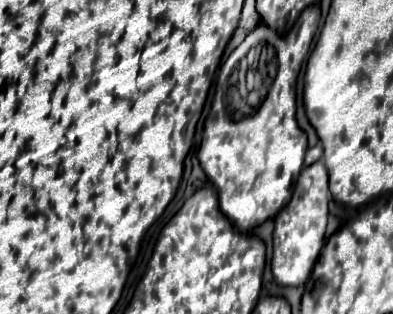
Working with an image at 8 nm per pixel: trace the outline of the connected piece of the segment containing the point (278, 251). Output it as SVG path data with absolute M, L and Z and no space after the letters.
M322 160L312 166L306 166L294 186L292 200L276 216L274 228L274 256L272 256L272 274L280 286L302 286L310 278L314 262L324 246L326 220L328 220L328 170Z

